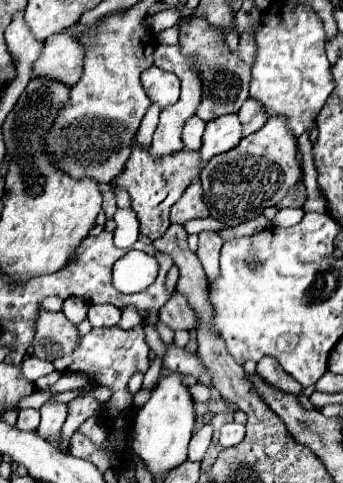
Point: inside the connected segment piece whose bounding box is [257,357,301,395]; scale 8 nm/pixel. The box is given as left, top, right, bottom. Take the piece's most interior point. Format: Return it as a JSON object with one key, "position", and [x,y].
{"position":[268,369]}

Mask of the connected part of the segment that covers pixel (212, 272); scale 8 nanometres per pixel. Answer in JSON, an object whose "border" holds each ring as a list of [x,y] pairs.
{"border":[[[215,231],[199,233],[197,257],[205,269],[209,283],[213,283],[219,277],[219,249],[221,249],[221,245],[223,245],[223,239]]]}

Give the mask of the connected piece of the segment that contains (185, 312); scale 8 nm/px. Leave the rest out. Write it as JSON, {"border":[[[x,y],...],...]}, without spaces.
{"border":[[[173,293],[171,295],[171,299],[161,307],[159,319],[165,325],[169,325],[171,329],[185,329],[185,331],[189,331],[189,329],[195,329],[195,325],[197,325],[197,317],[187,307],[185,297],[181,293]]]}

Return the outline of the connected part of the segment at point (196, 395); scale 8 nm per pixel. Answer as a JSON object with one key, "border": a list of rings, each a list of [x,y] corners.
{"border":[[[201,383],[189,386],[189,391],[196,402],[206,402],[210,398],[209,388]]]}

